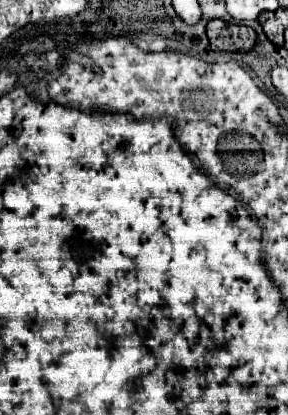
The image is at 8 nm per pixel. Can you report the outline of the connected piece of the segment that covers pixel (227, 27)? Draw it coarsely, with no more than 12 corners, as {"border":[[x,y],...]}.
{"border":[[211,19],[207,37],[213,51],[251,51],[255,31]]}

